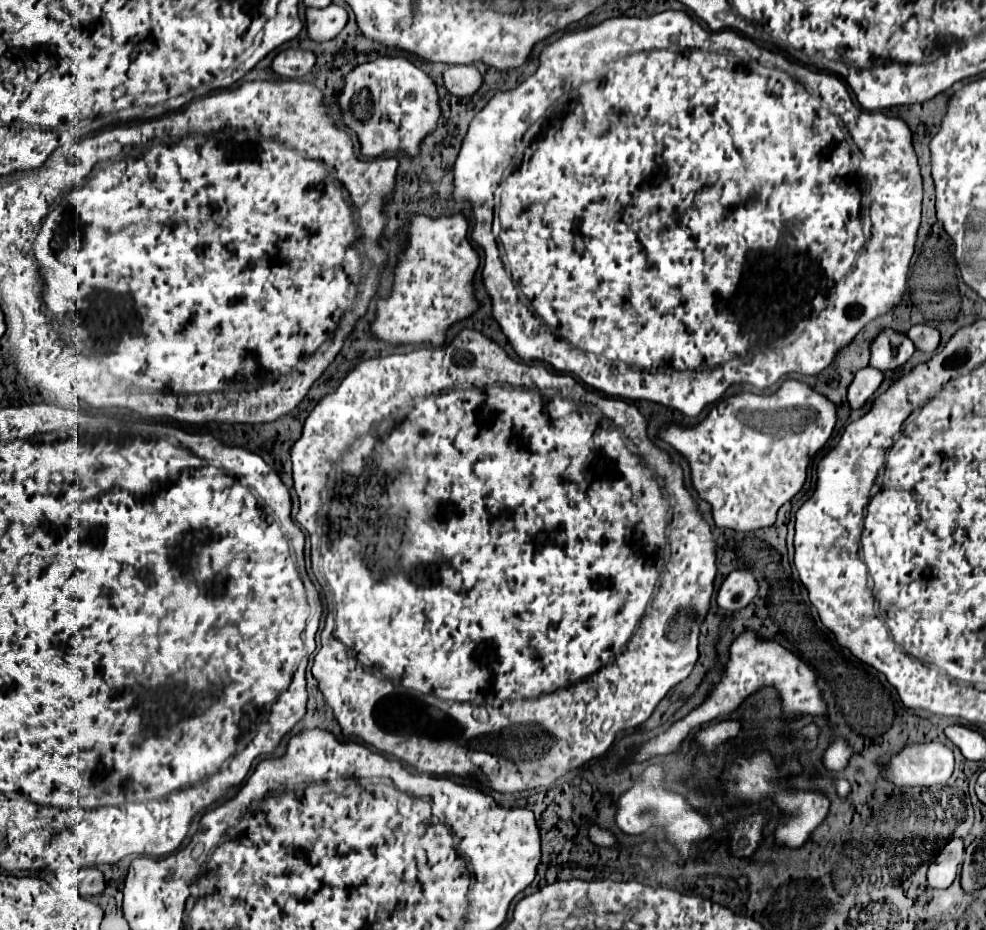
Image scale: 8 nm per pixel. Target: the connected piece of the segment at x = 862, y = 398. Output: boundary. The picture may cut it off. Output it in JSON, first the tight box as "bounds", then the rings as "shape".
{"bounds":[848,367,884,409],"shape":[[[864,367],[860,369],[860,373],[856,373],[850,389],[848,389],[848,401],[852,409],[860,409],[868,397],[874,395],[874,391],[880,387],[884,375],[880,369],[872,369],[872,367]]]}

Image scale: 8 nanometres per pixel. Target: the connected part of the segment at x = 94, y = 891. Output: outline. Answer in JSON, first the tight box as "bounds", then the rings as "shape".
{"bounds":[78,867,104,895],"shape":[[[88,867],[88,869],[84,869],[84,877],[82,877],[82,881],[80,881],[80,885],[78,885],[78,889],[80,889],[80,893],[82,895],[98,895],[98,893],[102,893],[104,891],[104,875],[102,875],[102,871],[98,871],[96,867]]]}

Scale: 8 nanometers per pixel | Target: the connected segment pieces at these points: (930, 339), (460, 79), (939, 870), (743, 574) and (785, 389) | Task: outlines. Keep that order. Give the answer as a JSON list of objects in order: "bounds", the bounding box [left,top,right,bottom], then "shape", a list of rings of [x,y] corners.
[{"bounds":[908,325,940,353],"shape":[[[914,325],[908,331],[908,337],[914,341],[916,349],[922,349],[926,353],[934,353],[940,343],[940,331],[930,325]]]},{"bounds":[444,65,482,97],"shape":[[[452,65],[444,71],[446,89],[458,97],[474,95],[482,85],[482,75],[474,65]]]},{"bounds":[928,839,964,889],"shape":[[[952,839],[934,859],[928,869],[928,885],[934,889],[946,889],[960,875],[960,867],[964,861],[964,843],[960,839]]]},{"bounds":[716,571,758,611],"shape":[[[732,571],[720,585],[716,603],[724,611],[744,609],[758,593],[758,583],[748,571]]]},{"bounds":[658,379,836,533],"shape":[[[786,379],[778,391],[770,395],[742,391],[738,395],[722,399],[718,405],[714,405],[708,417],[694,427],[668,423],[658,431],[658,439],[674,447],[688,461],[692,471],[692,487],[702,501],[710,503],[716,527],[746,533],[774,525],[778,509],[802,489],[810,457],[824,447],[832,435],[834,425],[836,405],[832,405],[832,401],[826,401],[824,395],[816,393],[806,383]]]}]

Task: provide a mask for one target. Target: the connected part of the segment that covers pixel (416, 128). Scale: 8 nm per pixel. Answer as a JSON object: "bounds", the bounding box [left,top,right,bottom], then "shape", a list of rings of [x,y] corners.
{"bounds":[338,57,442,159],"shape":[[[378,57],[376,61],[354,67],[344,77],[344,87],[340,91],[338,105],[342,109],[342,123],[358,135],[360,153],[366,159],[374,159],[388,151],[402,151],[408,159],[416,159],[420,153],[422,139],[436,129],[442,111],[436,83],[404,57]]]}

